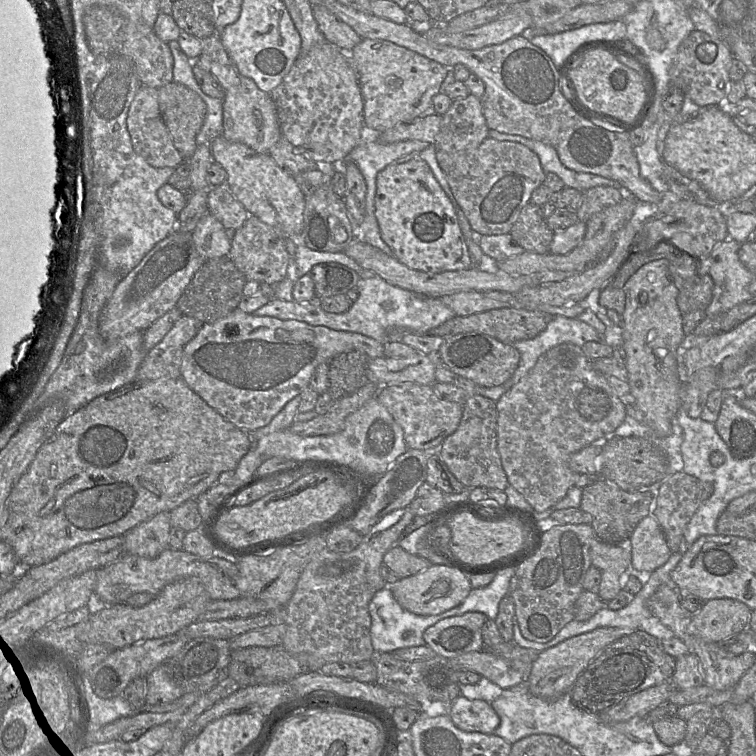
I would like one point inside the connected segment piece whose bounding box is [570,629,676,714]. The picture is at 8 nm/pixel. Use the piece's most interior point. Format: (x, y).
(637, 661)

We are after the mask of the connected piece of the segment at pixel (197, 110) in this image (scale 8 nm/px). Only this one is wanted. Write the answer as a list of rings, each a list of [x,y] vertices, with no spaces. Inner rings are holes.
[[[175,81],[158,89],[158,102],[175,148],[184,159],[191,158],[206,116],[205,102],[197,93]]]

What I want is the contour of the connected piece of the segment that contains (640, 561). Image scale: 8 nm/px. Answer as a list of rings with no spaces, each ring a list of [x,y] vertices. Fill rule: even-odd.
[[[652,515],[638,524],[627,546],[632,555],[632,567],[639,571],[655,571],[664,565],[672,554],[664,532]]]

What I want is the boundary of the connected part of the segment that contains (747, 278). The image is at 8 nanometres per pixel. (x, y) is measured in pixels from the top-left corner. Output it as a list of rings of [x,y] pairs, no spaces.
[[[727,238],[717,244],[710,253],[709,275],[714,282],[713,298],[717,298],[725,311],[748,300],[748,290],[754,274],[738,257],[740,243]]]

